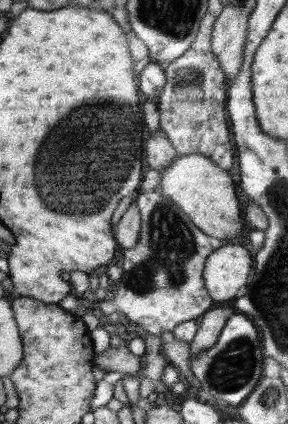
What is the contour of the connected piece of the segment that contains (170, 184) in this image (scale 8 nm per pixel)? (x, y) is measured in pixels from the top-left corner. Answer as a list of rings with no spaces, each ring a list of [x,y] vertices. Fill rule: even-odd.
[[[188,154],[177,156],[159,173],[157,190],[170,198],[202,232],[220,239],[236,239],[236,242],[239,242],[238,236],[246,234],[246,223],[241,218],[229,171],[216,166],[206,155]]]

